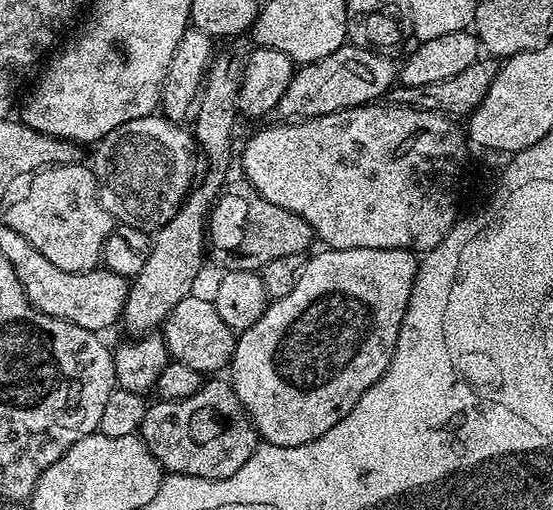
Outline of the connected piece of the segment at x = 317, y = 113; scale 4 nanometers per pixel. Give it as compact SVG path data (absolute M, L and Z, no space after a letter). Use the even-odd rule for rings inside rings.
M346 43L338 51L330 51L326 59L312 61L308 65L300 65L295 70L286 87L286 95L276 104L275 112L281 113L284 119L307 119L310 117L321 117L337 113L350 107L359 105L371 105L379 102L393 88L398 81L398 65L391 57L383 57L374 51L360 49L357 45Z

